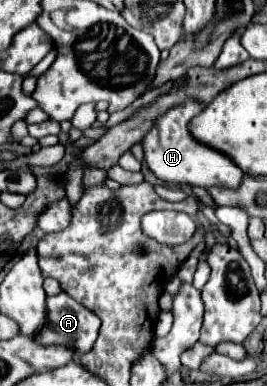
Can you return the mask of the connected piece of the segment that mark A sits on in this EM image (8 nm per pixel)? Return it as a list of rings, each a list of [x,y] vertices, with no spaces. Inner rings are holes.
[[[60,293],[46,299],[46,327],[34,337],[40,345],[66,345],[74,349],[74,355],[84,355],[92,349],[100,319],[74,301],[70,295]]]

